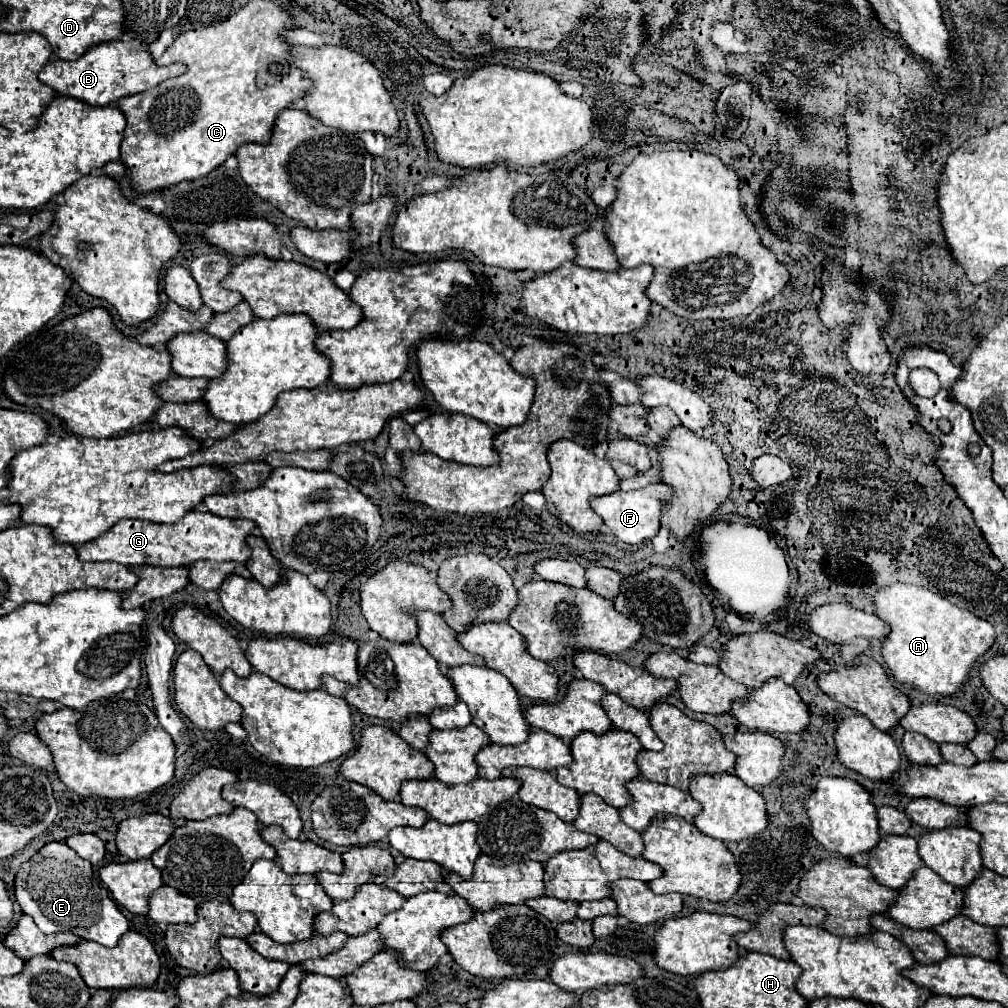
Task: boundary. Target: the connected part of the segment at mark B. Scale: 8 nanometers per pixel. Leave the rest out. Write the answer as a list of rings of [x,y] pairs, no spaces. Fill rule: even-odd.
[[[109,41],[91,47],[77,61],[47,61],[37,77],[41,79],[41,83],[49,85],[55,93],[63,97],[73,97],[93,107],[103,107],[115,103],[121,97],[147,91],[161,81],[177,77],[181,73],[185,73],[185,65],[181,63],[157,67],[147,53],[147,45],[141,45],[137,41]]]

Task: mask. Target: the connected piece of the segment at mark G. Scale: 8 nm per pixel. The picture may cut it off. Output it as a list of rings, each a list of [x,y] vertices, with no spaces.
[[[189,511],[181,521],[173,525],[121,519],[101,537],[83,543],[75,549],[81,561],[115,561],[127,567],[187,567],[199,559],[245,563],[251,555],[251,549],[245,539],[251,535],[253,529],[255,523],[249,519],[225,519],[211,513]]]

